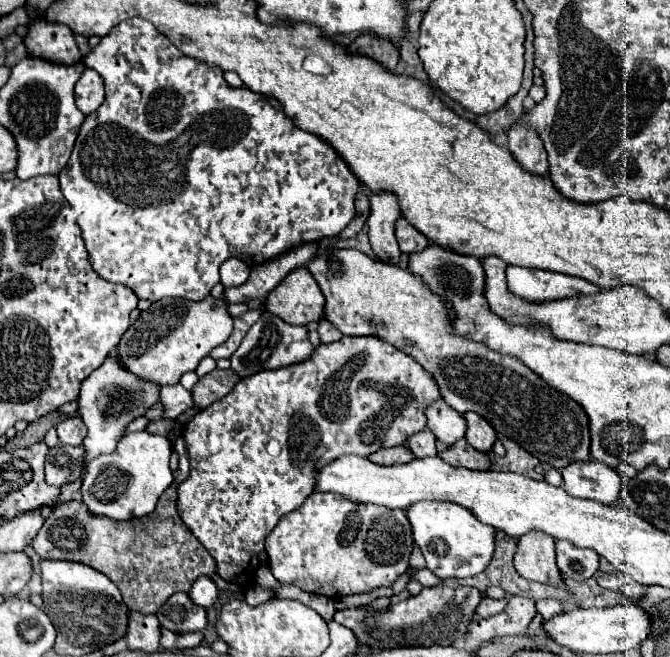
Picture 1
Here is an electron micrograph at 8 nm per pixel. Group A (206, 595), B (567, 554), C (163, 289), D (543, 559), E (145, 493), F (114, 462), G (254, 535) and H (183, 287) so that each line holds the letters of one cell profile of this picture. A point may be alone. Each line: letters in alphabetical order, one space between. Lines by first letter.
A
B
C H
D
E F
G

